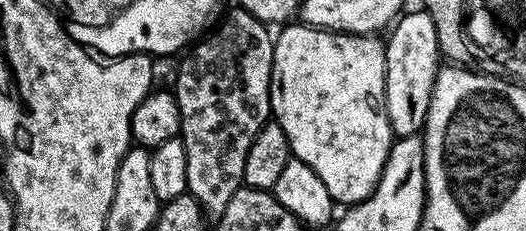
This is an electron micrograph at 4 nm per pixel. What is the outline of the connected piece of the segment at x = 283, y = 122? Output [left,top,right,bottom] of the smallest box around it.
[270,23,396,207]

